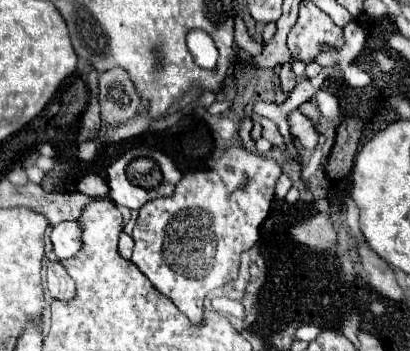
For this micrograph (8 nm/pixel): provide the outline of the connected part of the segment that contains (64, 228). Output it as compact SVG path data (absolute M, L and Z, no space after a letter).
M61 222L53 226L51 242L53 242L53 252L59 260L75 256L75 252L79 252L81 248L81 230L77 222Z

